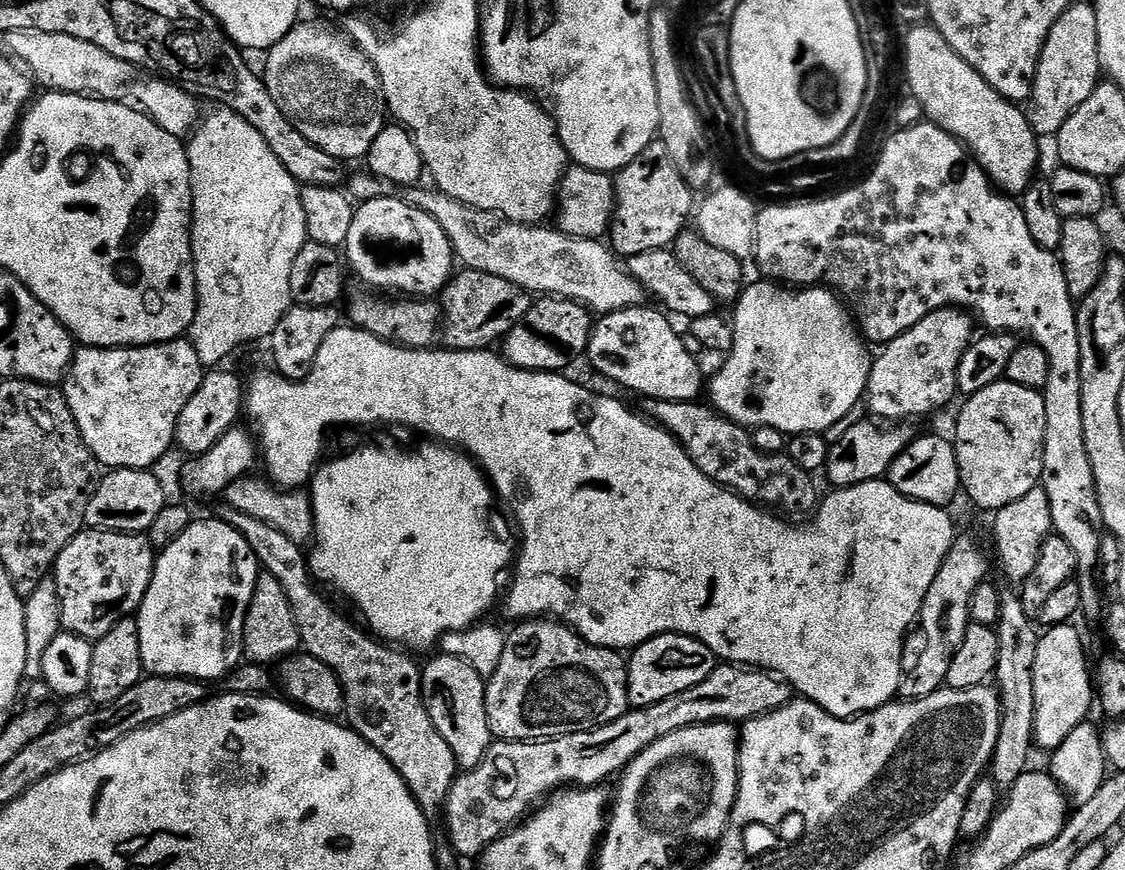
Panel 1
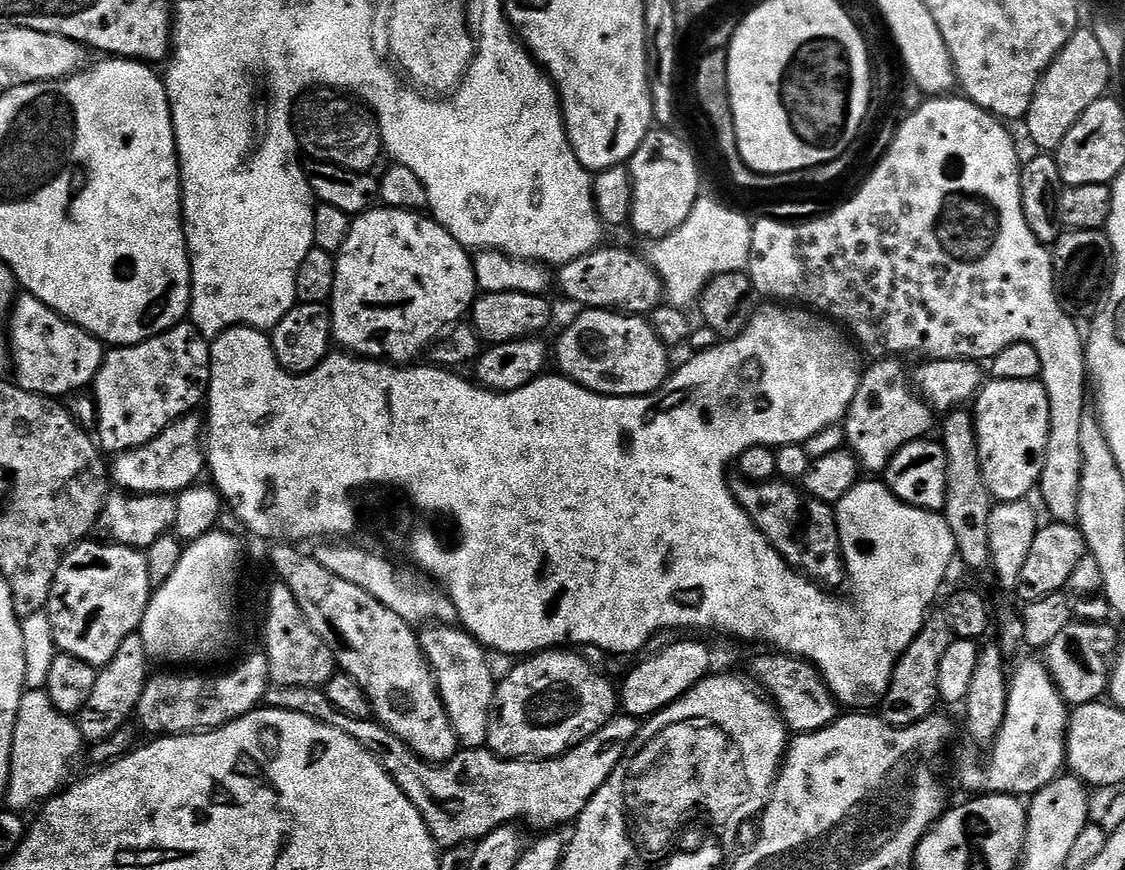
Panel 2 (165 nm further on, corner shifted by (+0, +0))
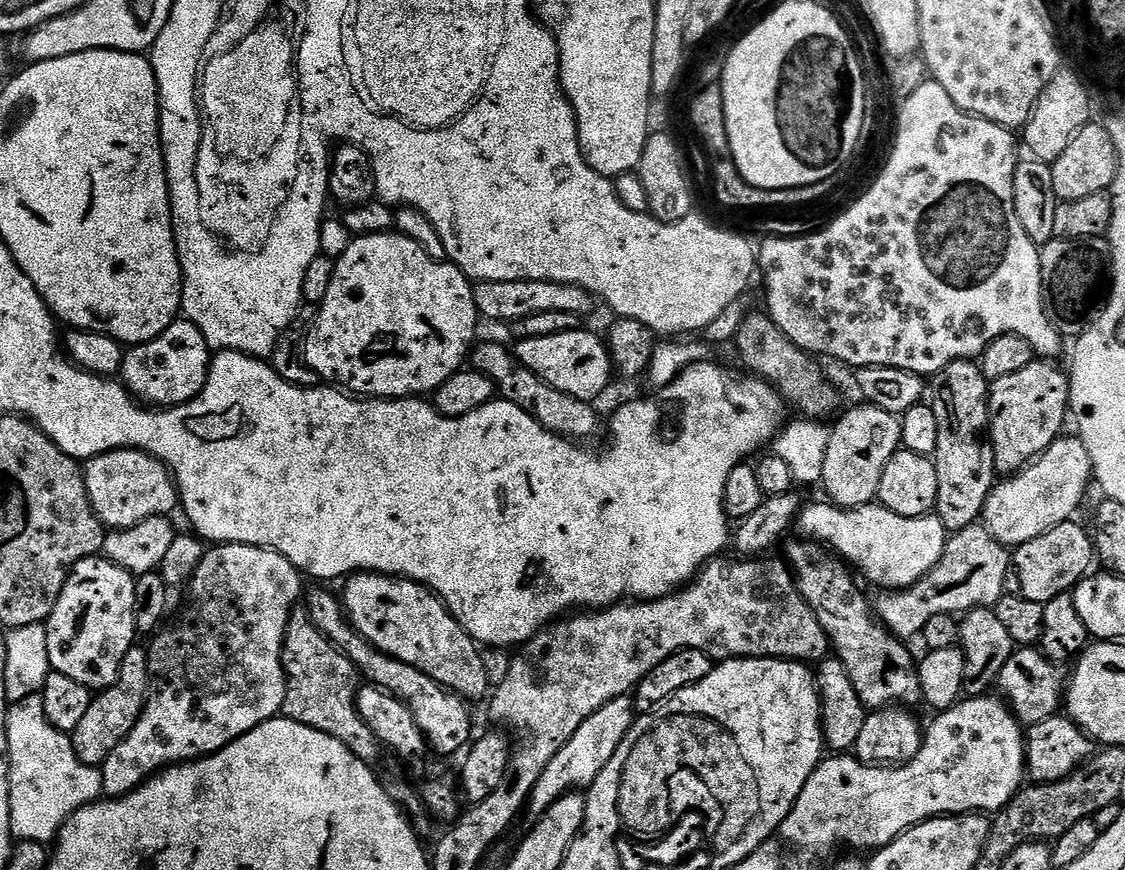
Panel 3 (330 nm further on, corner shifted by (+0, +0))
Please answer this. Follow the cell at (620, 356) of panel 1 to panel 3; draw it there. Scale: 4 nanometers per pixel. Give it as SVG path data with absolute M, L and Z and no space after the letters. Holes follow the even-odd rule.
M579 327L562 334L520 340L514 348L516 359L526 366L526 370L534 370L542 382L550 382L554 390L562 390L562 394L570 394L579 400L596 402L607 390L608 383L614 380L612 355L601 337L599 340L594 333L584 331Z

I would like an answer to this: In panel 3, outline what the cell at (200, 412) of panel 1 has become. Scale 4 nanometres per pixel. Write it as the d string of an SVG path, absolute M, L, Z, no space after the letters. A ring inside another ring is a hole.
M119 448L93 456L83 465L86 494L94 514L105 529L129 528L155 516L171 517L178 508L176 481L164 461L137 448Z

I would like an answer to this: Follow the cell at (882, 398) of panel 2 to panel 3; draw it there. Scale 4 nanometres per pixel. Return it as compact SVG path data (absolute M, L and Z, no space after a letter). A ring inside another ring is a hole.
M860 402L857 408L842 416L835 421L836 425L831 425L830 446L826 446L826 462L822 469L823 495L840 510L873 503L880 495L886 462L902 448L901 417L897 413Z

